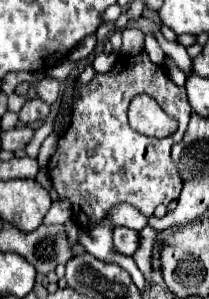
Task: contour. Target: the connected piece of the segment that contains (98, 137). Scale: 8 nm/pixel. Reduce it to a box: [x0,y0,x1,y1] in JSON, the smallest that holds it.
[48,50,192,230]

